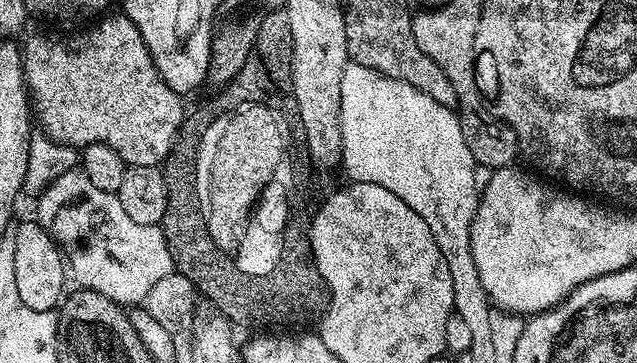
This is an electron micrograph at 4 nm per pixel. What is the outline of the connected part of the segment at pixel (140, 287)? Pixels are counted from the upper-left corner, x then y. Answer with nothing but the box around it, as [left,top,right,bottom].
[36,168,174,306]

